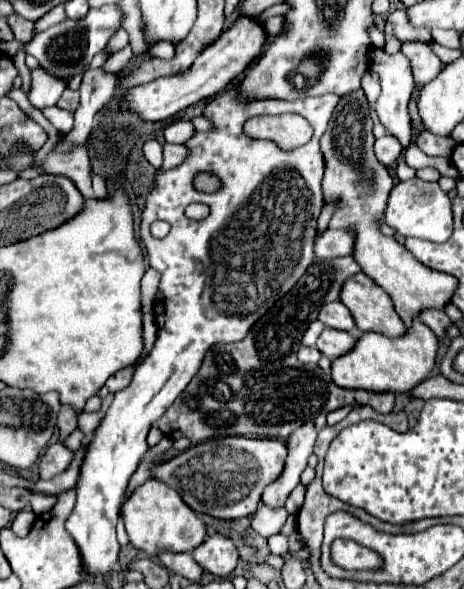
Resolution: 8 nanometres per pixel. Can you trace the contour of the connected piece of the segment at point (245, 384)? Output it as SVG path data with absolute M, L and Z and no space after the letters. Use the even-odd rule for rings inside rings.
M352 255L348 257L336 257L332 261L320 261L316 259L312 267L308 267L308 273L294 285L290 293L286 293L248 333L246 339L238 343L228 345L214 345L196 377L190 381L190 385L184 389L184 393L174 401L170 407L170 413L166 413L156 425L166 435L172 435L172 439L188 437L192 443L202 443L206 439L216 437L228 437L228 435L244 435L244 437L256 437L256 439L280 439L284 441L294 429L300 425L316 419L320 413L336 411L344 405L368 405L376 409L378 413L390 413L394 407L394 393L370 393L370 391L356 391L356 389L340 389L328 373L324 373L318 365L302 365L296 357L300 339L308 325L318 317L318 311L322 305L330 301L340 299L340 289L348 277L356 275L360 271L360 265L354 261ZM228 411L232 411L236 417L228 417Z

